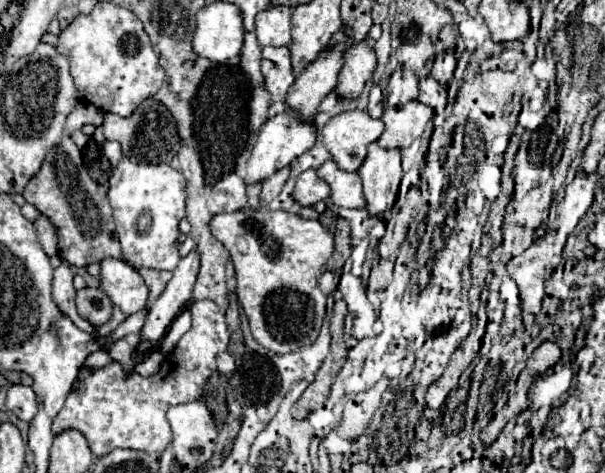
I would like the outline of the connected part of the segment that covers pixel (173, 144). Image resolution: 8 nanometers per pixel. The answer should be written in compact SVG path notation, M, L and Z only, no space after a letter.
M156 98L144 100L138 106L138 110L128 118L122 118L118 114L106 114L102 128L104 128L106 140L120 142L124 156L128 156L132 162L138 162L138 164L170 162L176 156L176 152L180 150L176 122L174 122L170 110L166 110L166 106L162 106L162 102L158 102Z

